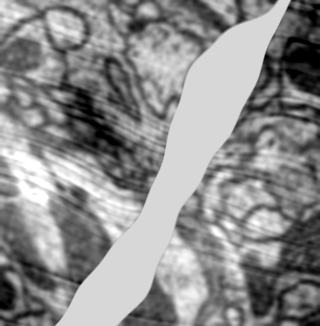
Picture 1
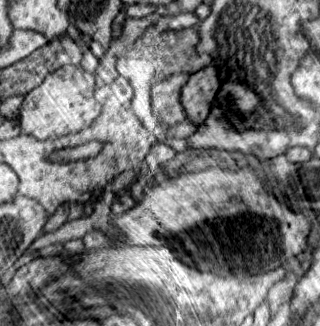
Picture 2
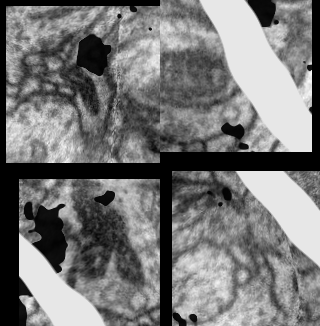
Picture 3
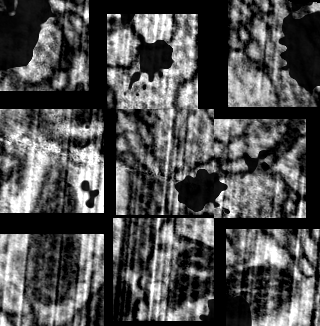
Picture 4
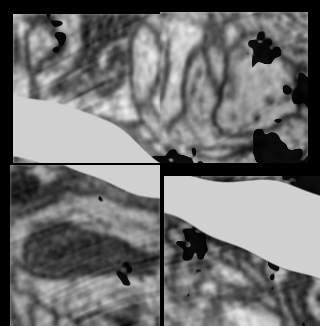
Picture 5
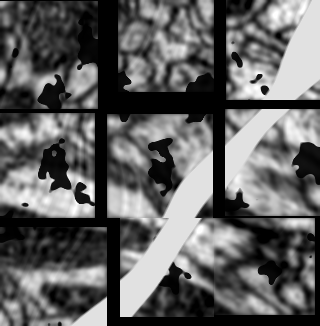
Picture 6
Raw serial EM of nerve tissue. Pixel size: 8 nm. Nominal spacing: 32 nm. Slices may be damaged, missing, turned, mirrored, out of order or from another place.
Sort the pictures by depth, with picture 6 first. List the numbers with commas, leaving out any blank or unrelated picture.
6, 1, 2, 5, 4, 3

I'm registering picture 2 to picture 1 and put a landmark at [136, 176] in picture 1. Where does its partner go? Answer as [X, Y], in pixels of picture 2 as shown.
[135, 179]

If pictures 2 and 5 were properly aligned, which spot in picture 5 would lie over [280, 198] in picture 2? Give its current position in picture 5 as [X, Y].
[33, 204]

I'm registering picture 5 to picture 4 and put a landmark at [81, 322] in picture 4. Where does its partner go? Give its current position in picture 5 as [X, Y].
[20, 208]

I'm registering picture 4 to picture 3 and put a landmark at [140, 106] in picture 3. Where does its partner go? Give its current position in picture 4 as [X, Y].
[48, 179]

